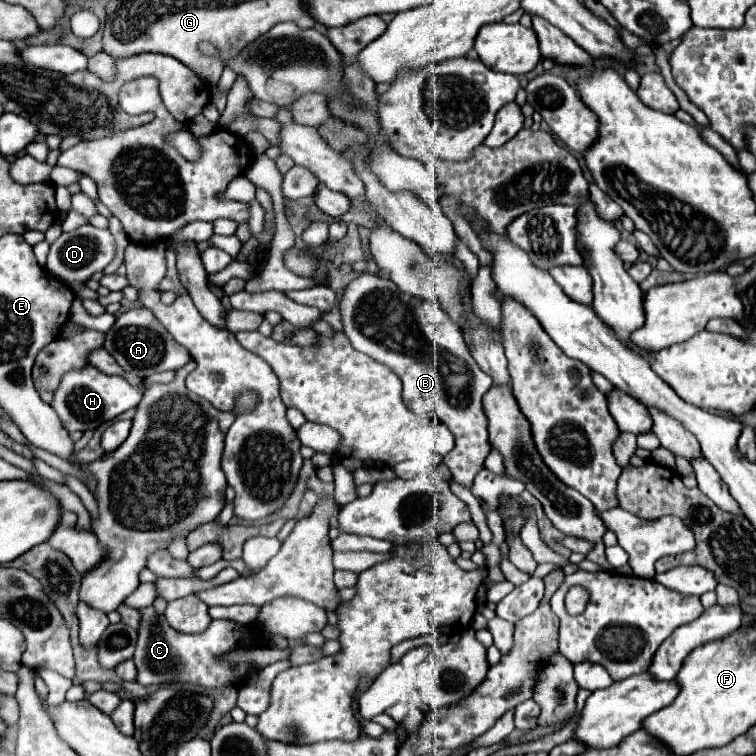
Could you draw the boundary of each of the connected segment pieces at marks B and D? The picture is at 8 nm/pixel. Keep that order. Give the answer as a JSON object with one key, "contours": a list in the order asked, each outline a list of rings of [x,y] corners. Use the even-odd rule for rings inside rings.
{"contours":[[[[360,274],[346,286],[340,300],[340,314],[350,344],[398,374],[404,386],[404,404],[414,414],[436,416],[454,434],[456,446],[444,456],[444,464],[456,482],[470,488],[476,472],[484,468],[484,460],[490,454],[482,396],[490,390],[492,378],[468,354],[456,322],[444,314],[440,302],[412,298],[392,280],[382,280],[374,274]]],[[[84,224],[72,232],[62,232],[60,238],[50,246],[46,270],[64,284],[72,284],[76,280],[88,280],[94,272],[102,272],[114,260],[114,256],[116,256],[116,242],[110,230]]]]}

